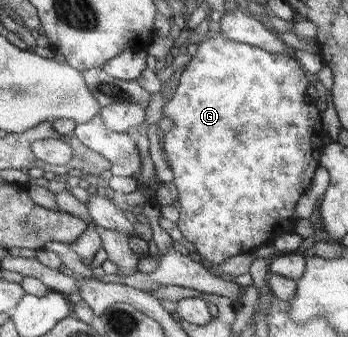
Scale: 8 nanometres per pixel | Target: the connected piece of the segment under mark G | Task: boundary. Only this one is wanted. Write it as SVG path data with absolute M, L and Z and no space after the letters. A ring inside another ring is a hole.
M221 33L203 38L196 45L196 53L189 59L187 65L184 66L184 71L179 75L179 83L171 100L161 108L163 118L173 121L173 128L163 133L160 148L163 148L162 153L167 156L166 163L172 171L172 184L177 188L179 215L175 225L180 230L181 237L195 247L201 260L205 259L216 266L231 255L247 254L252 252L257 245L271 244L276 237L294 231L291 213L293 213L295 201L309 189L313 171L317 169L317 159L320 159L319 153L313 153L313 151L321 149L323 145L321 137L324 136L324 132L321 125L321 111L315 109L311 99L305 97L307 85L309 85L305 79L305 73L299 67L299 63L291 59L291 56L268 53L267 50L259 49L257 46L231 41Z

